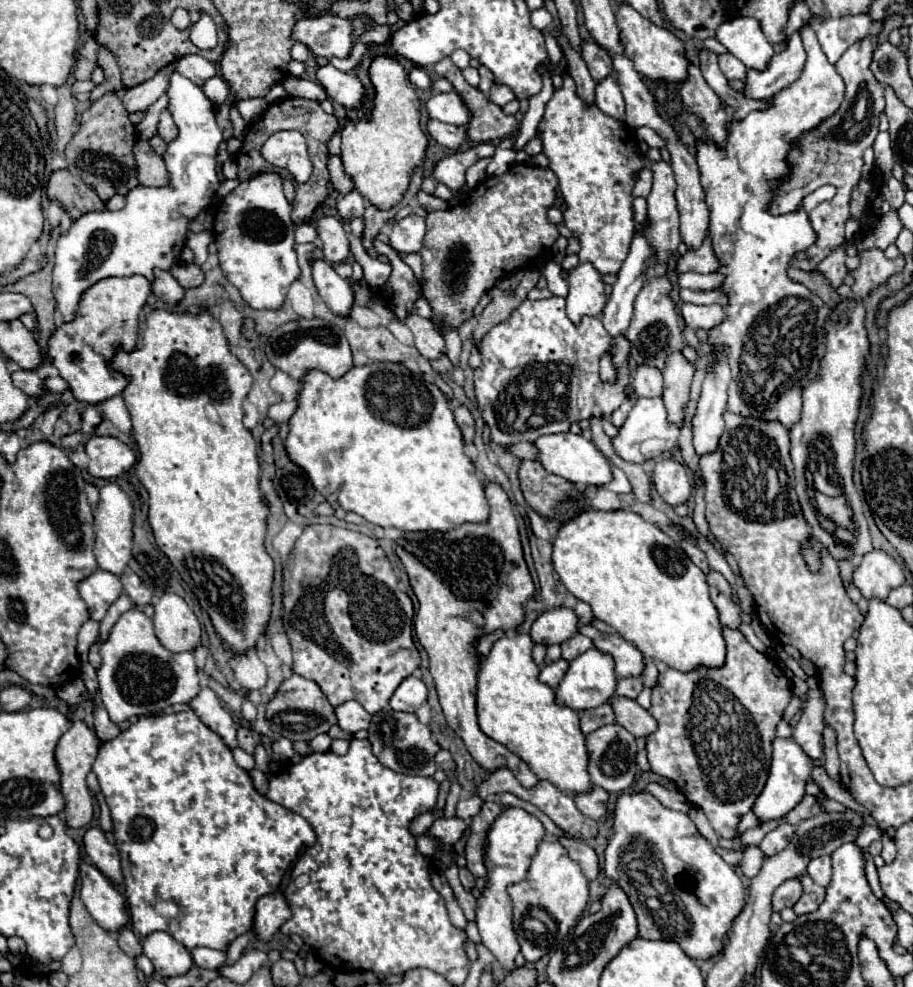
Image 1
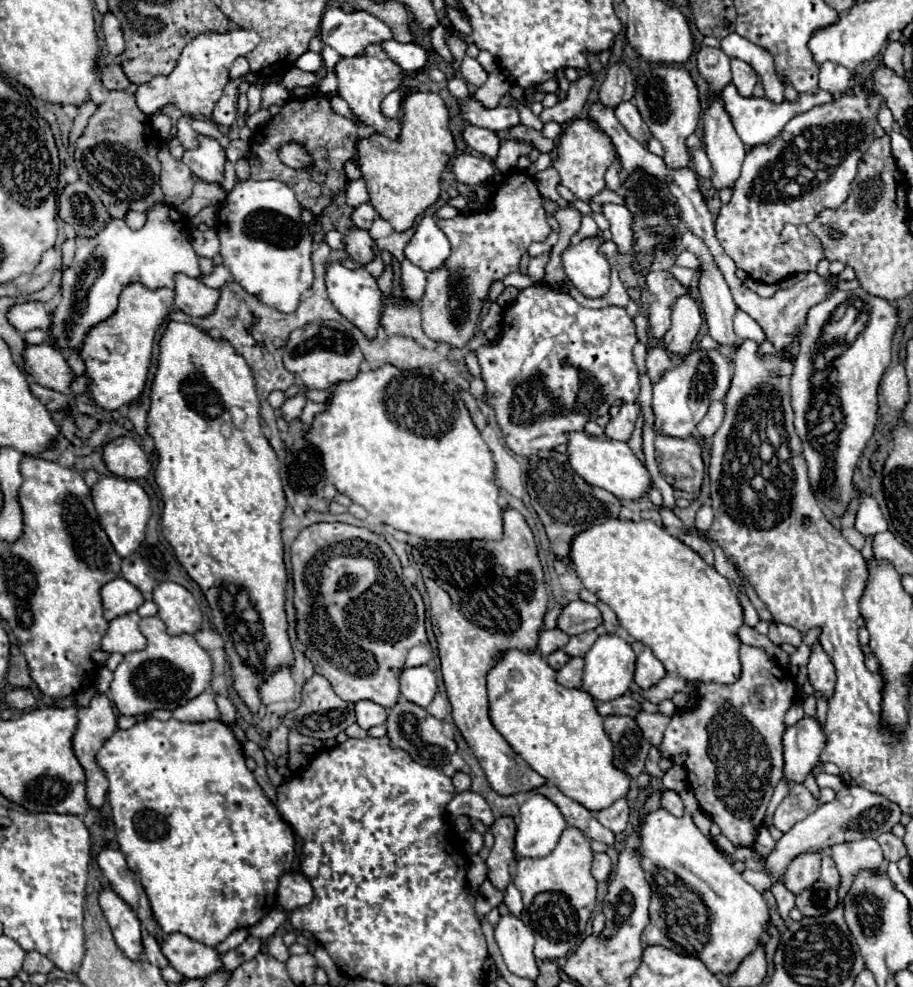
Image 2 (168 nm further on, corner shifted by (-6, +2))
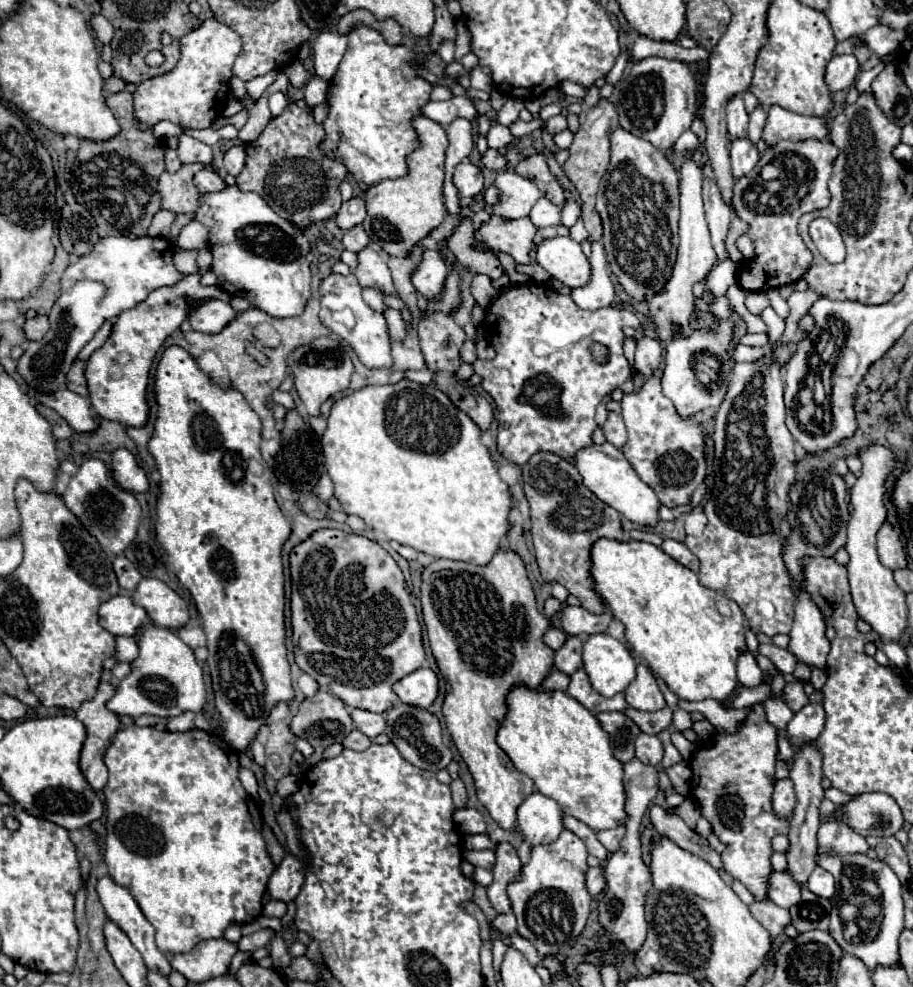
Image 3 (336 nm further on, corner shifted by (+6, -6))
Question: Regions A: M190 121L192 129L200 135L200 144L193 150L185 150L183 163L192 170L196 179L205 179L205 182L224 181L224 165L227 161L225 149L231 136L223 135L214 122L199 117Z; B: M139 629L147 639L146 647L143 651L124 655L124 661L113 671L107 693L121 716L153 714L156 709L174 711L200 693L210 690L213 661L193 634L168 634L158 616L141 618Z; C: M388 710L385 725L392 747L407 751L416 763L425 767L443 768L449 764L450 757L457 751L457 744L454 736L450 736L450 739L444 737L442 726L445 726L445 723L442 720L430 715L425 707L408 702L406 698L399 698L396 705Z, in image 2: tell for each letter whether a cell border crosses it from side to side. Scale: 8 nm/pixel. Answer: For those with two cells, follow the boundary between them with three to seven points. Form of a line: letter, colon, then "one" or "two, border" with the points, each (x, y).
A: two, border (200, 135), (214, 138), (224, 150)
B: one
C: one

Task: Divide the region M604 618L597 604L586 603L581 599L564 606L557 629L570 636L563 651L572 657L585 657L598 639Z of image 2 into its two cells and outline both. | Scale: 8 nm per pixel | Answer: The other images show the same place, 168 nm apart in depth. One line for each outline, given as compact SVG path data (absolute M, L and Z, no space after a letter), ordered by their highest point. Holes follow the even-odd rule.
M578 599L564 606L558 618L557 629L564 631L568 636L574 636L586 631L602 629L603 624L604 618L597 604Z
M600 629L586 631L580 635L570 636L568 644L563 648L563 651L572 657L585 657L588 651L590 651L592 645L598 639Z

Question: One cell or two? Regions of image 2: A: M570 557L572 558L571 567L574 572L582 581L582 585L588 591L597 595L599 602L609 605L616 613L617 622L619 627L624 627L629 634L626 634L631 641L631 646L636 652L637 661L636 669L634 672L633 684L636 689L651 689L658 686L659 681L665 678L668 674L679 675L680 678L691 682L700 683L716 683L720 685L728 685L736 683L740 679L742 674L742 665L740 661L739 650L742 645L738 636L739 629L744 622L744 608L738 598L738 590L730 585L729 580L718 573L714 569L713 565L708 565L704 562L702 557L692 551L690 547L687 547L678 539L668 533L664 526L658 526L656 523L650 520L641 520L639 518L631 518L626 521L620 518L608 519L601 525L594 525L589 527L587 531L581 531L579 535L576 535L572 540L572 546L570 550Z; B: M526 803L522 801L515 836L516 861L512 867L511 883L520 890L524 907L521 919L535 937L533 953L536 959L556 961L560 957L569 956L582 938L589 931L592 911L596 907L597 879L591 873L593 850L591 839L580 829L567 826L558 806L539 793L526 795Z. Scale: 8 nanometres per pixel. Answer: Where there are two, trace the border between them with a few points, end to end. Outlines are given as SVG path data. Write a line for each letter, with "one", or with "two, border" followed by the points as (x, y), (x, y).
A: two, border (631, 641), (639, 641), (645, 644), (669, 673)
B: two, border (567, 826), (559, 836), (555, 847), (547, 854), (539, 857), (518, 857), (516, 859)

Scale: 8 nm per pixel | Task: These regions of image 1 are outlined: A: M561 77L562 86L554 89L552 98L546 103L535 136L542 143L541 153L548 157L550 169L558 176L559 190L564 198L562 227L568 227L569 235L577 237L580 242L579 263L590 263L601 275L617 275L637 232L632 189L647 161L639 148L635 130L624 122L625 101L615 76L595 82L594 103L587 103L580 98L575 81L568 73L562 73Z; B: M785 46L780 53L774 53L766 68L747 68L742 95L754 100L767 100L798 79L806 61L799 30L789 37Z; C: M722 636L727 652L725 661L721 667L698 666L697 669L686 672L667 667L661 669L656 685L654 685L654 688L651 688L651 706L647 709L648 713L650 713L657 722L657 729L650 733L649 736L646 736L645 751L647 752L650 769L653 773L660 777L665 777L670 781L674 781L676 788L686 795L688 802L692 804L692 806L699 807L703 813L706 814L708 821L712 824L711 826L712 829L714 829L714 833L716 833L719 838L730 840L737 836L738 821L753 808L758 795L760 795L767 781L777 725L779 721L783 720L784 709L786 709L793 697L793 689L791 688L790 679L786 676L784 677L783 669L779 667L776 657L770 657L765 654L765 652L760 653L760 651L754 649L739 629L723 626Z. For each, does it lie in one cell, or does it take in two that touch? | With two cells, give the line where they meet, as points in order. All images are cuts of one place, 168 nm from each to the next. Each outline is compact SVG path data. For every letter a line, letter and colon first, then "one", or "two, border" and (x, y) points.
A: two, border (593, 103), (603, 112), (623, 122)
B: one
C: one

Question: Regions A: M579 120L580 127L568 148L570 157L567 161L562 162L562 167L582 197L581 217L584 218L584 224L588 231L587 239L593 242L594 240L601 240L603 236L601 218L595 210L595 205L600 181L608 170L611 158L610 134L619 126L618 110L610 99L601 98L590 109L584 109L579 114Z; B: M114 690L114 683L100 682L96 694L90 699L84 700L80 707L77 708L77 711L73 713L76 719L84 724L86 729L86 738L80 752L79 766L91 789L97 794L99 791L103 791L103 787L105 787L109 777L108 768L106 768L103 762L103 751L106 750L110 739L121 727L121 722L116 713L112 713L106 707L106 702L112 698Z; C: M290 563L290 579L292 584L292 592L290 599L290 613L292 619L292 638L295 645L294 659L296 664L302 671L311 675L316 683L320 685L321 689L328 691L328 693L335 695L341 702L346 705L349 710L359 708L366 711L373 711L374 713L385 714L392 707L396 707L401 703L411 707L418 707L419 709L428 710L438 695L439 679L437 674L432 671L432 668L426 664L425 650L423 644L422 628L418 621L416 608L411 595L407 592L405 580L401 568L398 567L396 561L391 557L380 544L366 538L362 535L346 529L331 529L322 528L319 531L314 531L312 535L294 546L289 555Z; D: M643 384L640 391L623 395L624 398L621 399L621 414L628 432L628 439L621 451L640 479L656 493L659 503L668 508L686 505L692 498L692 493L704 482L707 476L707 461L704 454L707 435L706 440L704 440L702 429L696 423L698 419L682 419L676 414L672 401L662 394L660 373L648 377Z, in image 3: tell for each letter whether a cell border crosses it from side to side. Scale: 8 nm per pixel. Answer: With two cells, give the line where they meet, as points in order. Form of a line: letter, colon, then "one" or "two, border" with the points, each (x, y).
A: one
B: one
C: two, border (426, 664), (402, 676), (391, 687), (401, 702)
D: one

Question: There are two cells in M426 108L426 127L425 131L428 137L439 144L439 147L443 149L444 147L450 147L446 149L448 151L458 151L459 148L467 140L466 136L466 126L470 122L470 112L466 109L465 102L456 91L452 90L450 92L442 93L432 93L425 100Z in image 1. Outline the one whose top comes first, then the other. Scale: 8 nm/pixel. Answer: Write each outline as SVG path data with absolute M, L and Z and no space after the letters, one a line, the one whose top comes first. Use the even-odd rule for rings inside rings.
M456 91L432 93L425 100L426 117L451 125L464 125L470 122L470 112Z
M426 119L425 131L428 137L439 144L439 147L450 147L448 151L458 151L459 148L467 140L466 126L451 125L451 123L443 123L437 119Z

